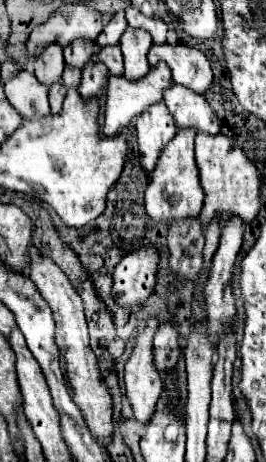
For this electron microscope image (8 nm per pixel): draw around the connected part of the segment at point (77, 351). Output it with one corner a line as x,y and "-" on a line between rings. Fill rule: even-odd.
48,257
34,259
30,263
28,277
36,283
38,291
48,301
48,305
54,313
56,343
60,347
60,365
62,365
72,401
82,409
82,415
84,415
92,435
96,437
96,441
100,445
106,445
106,443
110,443
112,429
114,429
112,399
110,399
110,393
108,393
106,385
100,381
102,377
100,377
100,371
98,371
98,365
96,365
96,357
94,357
94,353
88,345
88,327
86,327
84,311
82,311
82,299
74,291
68,277
60,271
60,267
56,267
56,263
52,263
52,259
48,259

